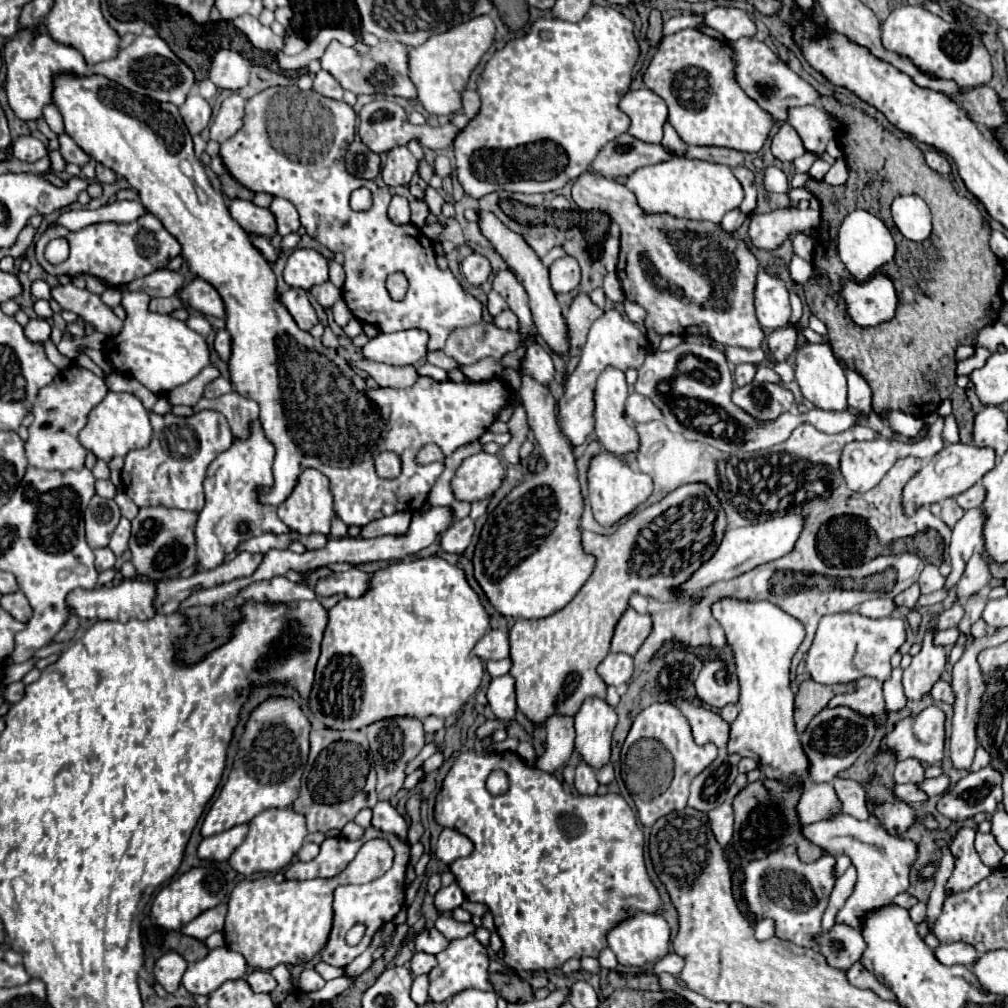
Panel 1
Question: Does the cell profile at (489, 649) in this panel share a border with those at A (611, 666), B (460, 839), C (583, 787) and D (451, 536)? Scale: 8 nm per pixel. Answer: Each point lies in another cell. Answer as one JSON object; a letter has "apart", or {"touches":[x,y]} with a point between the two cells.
{"A":"apart","B":"apart","C":"apart","D":"apart"}

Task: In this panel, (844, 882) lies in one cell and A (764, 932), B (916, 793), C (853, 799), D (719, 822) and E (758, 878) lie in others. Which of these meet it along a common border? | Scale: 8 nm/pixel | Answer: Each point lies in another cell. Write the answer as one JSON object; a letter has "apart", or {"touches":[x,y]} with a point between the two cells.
{"A":"apart","B":"apart","C":"apart","D":"apart","E":{"touches":[827,903]}}

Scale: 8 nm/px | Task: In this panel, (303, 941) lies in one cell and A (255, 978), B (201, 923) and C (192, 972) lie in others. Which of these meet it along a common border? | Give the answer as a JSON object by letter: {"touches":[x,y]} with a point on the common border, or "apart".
{"A":{"touches":[263,969]},"B":{"touches":[226,916]},"C":{"touches":[238,953]}}

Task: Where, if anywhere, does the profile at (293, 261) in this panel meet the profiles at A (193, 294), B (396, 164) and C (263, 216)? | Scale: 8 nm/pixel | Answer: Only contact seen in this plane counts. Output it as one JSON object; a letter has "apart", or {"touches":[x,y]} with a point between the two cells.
{"A":"apart","B":"apart","C":"apart"}

